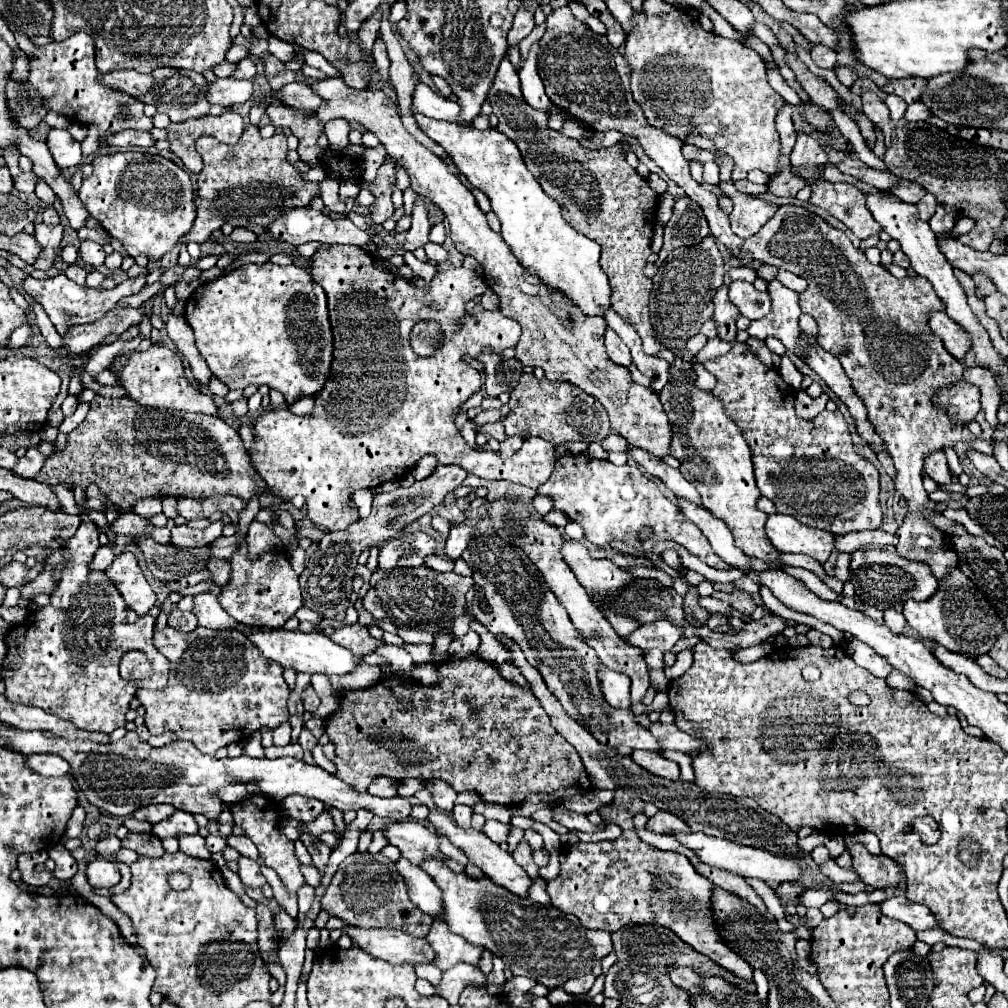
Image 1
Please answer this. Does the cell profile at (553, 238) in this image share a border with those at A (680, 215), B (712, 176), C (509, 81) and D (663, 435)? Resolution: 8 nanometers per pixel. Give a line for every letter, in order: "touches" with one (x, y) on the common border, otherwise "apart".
A: apart
B: apart
C: touches (561, 211)
D: touches (543, 283)

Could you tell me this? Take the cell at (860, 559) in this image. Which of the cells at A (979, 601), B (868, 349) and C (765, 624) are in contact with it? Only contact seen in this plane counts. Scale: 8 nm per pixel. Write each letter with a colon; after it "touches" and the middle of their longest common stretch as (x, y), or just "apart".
A: touches (925, 599)
B: touches (916, 561)
C: apart

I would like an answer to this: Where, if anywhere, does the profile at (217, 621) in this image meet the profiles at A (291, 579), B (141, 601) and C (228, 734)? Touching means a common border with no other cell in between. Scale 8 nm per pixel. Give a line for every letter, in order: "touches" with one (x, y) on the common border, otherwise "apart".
A: touches (227, 612)
B: apart
C: touches (217, 629)

